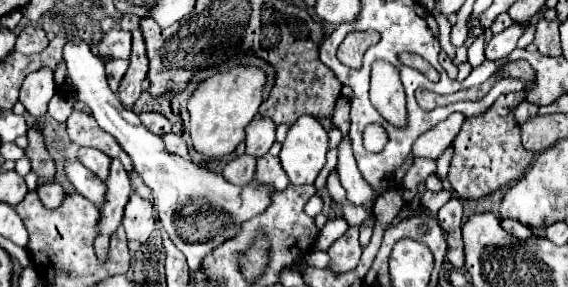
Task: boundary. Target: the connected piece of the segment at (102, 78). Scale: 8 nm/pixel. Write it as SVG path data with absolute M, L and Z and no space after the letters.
M60 16L60 24L62 34L66 36L64 60L68 64L74 98L84 102L92 110L98 126L104 132L112 134L122 150L126 150L126 154L132 158L136 172L152 190L154 210L158 212L164 230L168 232L174 246L186 256L190 270L196 270L202 264L202 256L206 256L206 252L212 252L214 248L218 248L218 244L224 244L226 240L238 236L242 222L262 214L270 206L272 194L276 190L270 188L270 184L264 186L258 182L250 182L248 186L240 188L230 186L230 182L226 182L220 172L214 172L208 166L196 164L178 154L166 152L162 138L154 136L140 122L138 114L128 110L118 100L118 94L108 88L104 64L98 56L92 54L88 42L80 38L78 26L68 16Z

